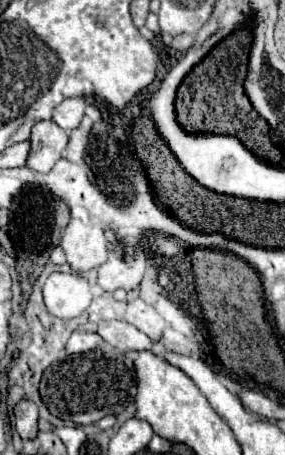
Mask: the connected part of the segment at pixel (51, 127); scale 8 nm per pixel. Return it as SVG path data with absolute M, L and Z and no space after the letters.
M41 120L31 132L31 154L27 166L37 172L49 172L69 142L69 132L53 120Z

